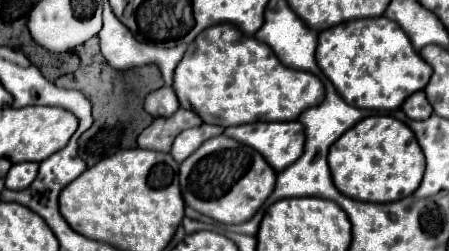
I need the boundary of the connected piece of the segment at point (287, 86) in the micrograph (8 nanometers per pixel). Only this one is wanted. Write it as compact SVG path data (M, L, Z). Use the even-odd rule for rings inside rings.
M226 22L206 28L190 44L184 58L176 66L172 88L178 96L180 106L196 112L202 122L220 124L224 128L248 124L254 120L296 120L306 108L318 106L324 100L324 86L318 76L280 64L280 60L276 60L274 52L264 42L258 42L254 36L242 34L238 28Z

